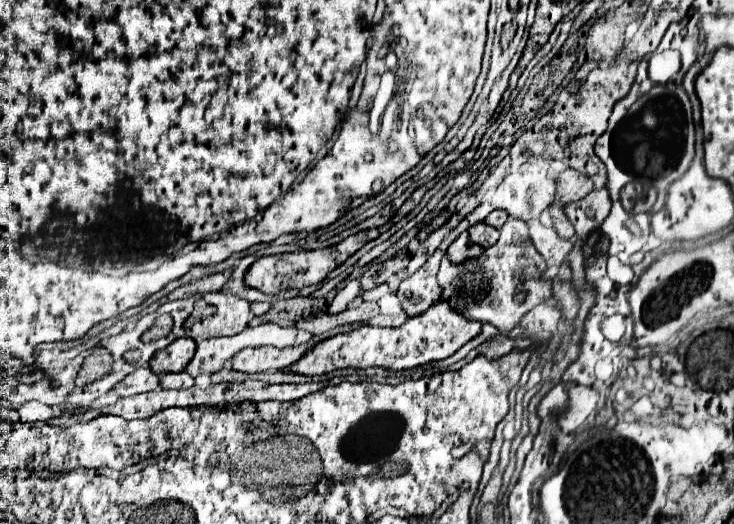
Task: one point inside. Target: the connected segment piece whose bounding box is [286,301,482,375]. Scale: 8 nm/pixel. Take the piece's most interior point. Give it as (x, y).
(435, 335)

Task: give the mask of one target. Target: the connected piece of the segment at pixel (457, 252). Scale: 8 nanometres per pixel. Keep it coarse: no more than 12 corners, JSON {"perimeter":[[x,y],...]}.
{"perimeter":[[464,231],[448,247],[448,259],[462,263],[478,257],[482,247]]}

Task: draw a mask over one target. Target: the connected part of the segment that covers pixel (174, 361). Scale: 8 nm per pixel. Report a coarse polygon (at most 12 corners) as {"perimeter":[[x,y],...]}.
{"perimeter":[[176,339],[150,359],[154,373],[184,371],[196,351],[192,339]]}

